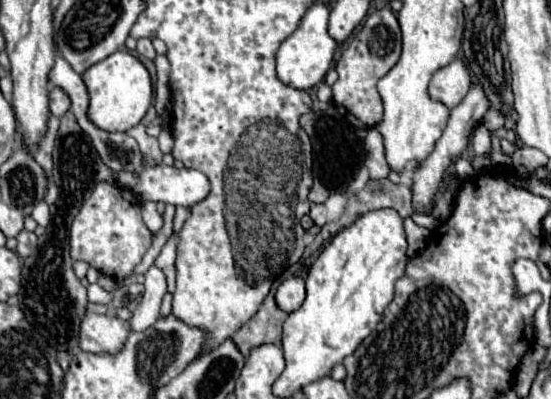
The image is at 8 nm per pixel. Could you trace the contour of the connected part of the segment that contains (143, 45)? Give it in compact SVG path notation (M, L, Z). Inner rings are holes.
M141 38L141 40L137 40L137 52L141 54L141 56L145 56L145 58L149 58L149 60L155 60L155 48L153 48L153 44L151 44L151 40L147 40L147 38Z

